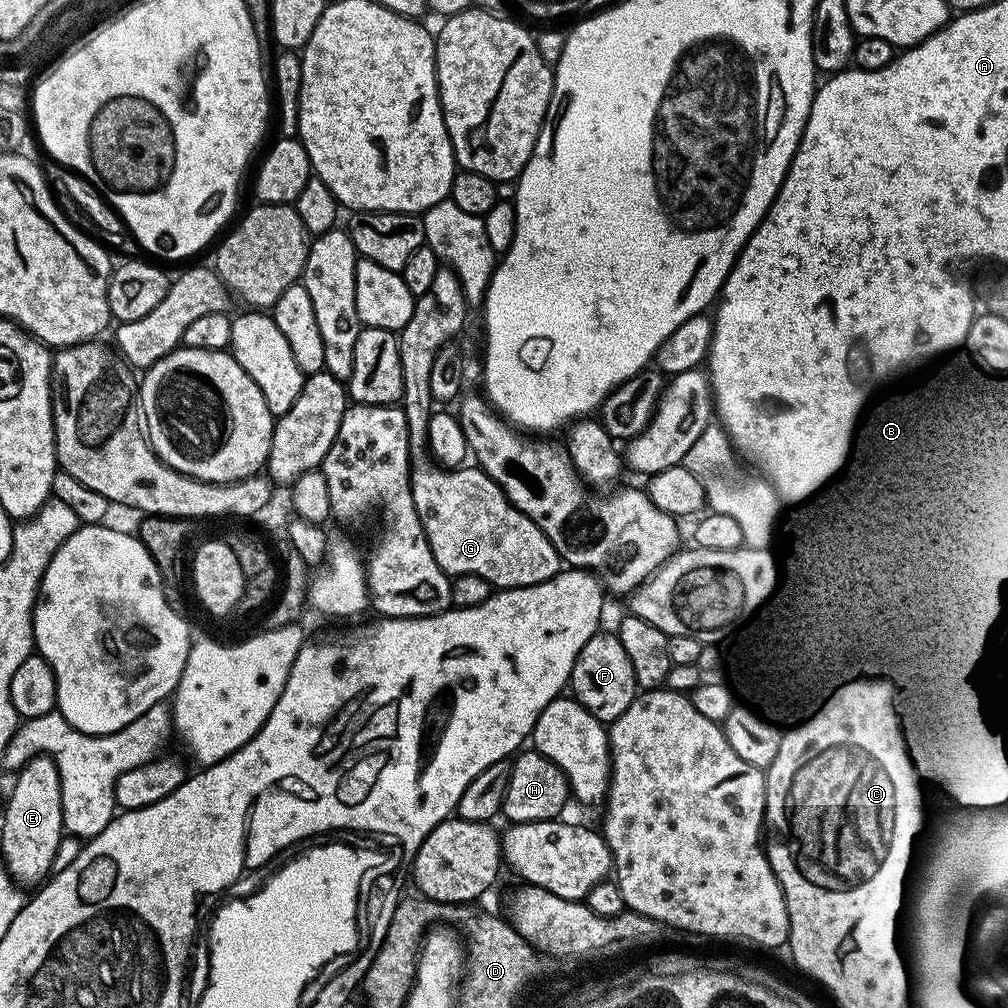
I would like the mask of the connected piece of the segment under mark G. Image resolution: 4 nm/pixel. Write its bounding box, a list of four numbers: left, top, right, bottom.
[400,266,562,589]

